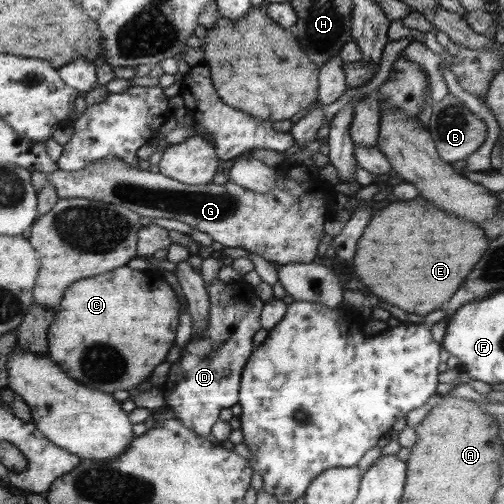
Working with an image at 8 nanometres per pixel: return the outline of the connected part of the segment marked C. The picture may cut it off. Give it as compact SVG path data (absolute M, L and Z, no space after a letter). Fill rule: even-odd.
M126 265L94 276L92 280L80 280L68 288L68 296L64 296L64 304L60 304L60 310L48 328L50 358L65 373L89 388L110 395L116 391L129 392L146 380L152 380L160 364L168 364L172 348L180 344L180 324L184 324L184 309L187 308L188 301L180 296L180 288L164 276L164 270L138 271Z

